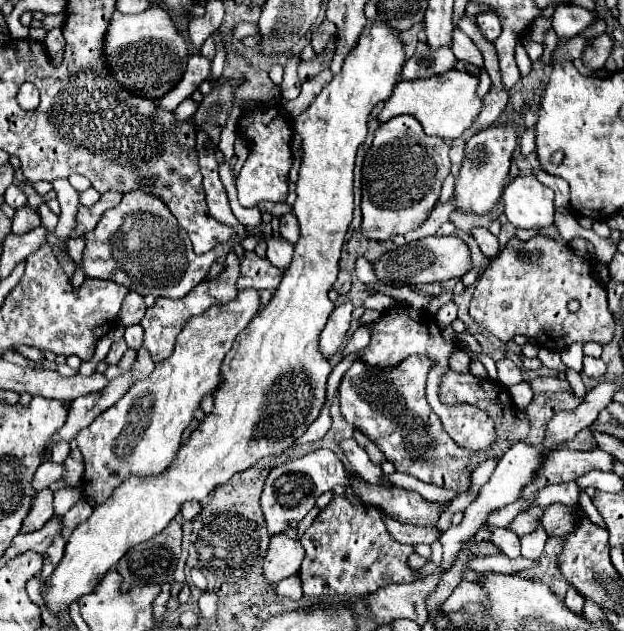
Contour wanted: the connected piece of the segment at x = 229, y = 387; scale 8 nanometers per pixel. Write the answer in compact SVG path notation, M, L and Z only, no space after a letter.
M384 21L370 23L360 35L356 47L348 53L342 71L334 75L322 89L322 93L312 101L312 105L294 119L294 131L302 137L302 165L296 181L296 203L294 215L300 227L300 239L294 245L294 259L290 269L284 273L282 283L278 285L276 295L264 307L260 315L256 315L248 327L236 337L234 347L226 355L222 363L222 383L214 393L214 411L206 415L198 429L192 431L190 439L180 445L176 459L170 467L152 477L130 477L126 479L114 495L94 509L88 521L78 525L66 543L66 551L54 573L50 575L50 591L46 593L46 607L54 613L60 609L68 609L72 601L78 601L82 595L90 593L98 579L112 569L120 561L120 557L134 545L148 541L150 537L162 533L166 525L180 513L186 501L202 501L208 493L226 483L234 473L246 471L256 461L268 455L280 455L296 441L296 435L306 431L322 405L326 395L326 379L332 371L332 365L320 351L320 331L324 329L334 303L328 297L336 275L338 275L338 259L344 245L346 229L352 221L354 211L354 193L352 193L352 171L354 157L358 147L366 139L366 121L374 105L390 99L394 85L400 79L400 71L406 63L406 45L400 39L400 33L394 33Z

